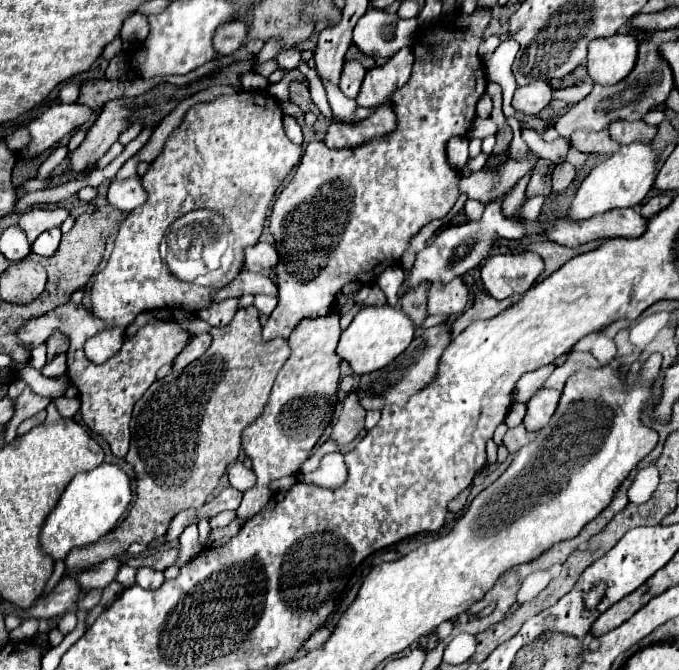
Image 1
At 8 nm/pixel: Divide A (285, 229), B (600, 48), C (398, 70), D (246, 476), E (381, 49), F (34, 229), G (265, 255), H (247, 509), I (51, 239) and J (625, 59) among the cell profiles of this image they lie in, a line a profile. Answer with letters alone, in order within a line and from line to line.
A
B J
C
D
E
F
G
H
I

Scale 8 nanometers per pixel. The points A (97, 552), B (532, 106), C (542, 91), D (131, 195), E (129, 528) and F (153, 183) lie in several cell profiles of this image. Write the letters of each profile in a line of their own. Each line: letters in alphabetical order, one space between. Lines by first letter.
A E
B C
D
F

